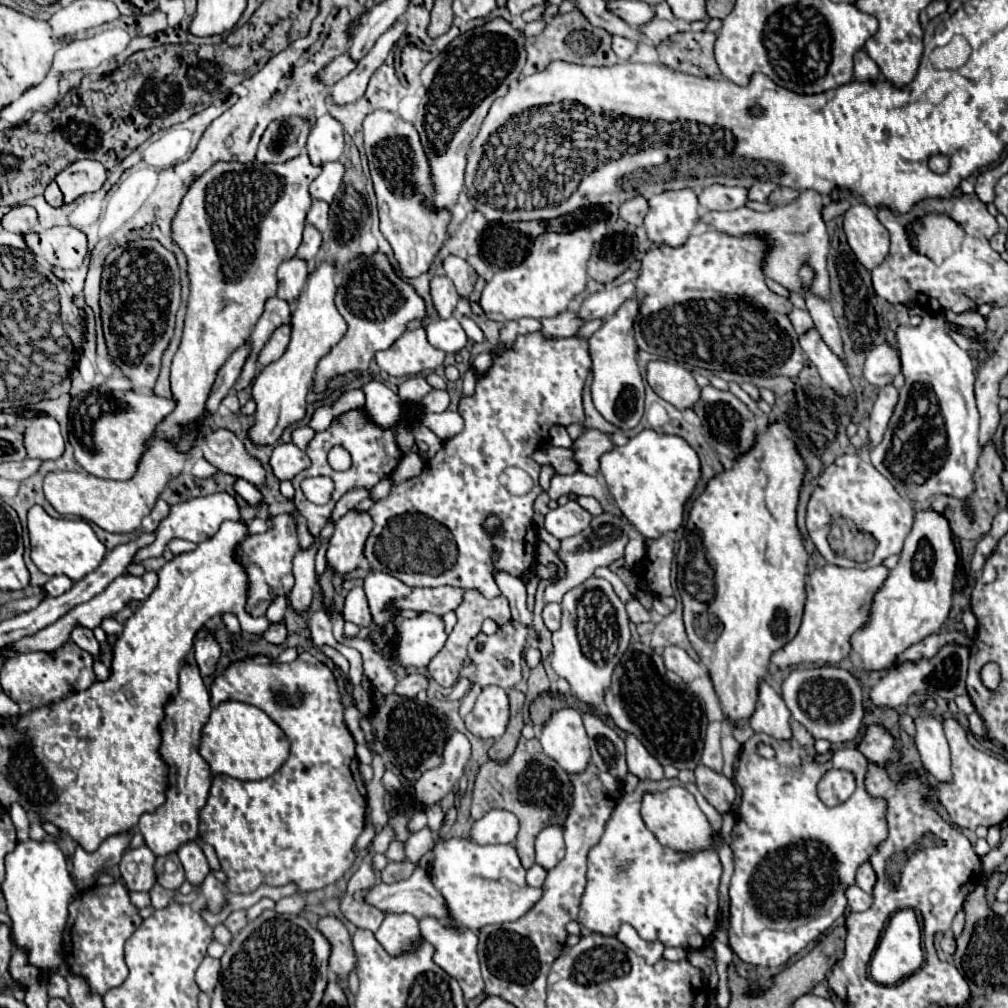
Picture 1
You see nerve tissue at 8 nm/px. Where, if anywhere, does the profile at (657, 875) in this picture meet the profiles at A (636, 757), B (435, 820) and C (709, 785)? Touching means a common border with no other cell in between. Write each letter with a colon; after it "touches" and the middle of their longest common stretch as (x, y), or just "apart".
A: touches (652, 779)
B: apart
C: touches (706, 798)

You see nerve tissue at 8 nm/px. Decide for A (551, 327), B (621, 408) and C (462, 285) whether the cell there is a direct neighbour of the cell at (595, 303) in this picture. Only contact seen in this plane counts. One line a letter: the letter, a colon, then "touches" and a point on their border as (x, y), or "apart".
A: touches (579, 315)
B: touches (620, 306)
C: apart

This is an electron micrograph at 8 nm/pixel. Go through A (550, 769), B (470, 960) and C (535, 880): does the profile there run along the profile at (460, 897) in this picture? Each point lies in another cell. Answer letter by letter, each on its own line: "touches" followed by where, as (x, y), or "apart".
A: touches (518, 857)
B: touches (462, 928)
C: touches (530, 885)

